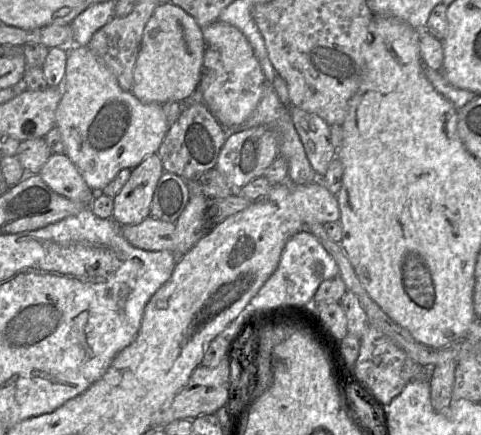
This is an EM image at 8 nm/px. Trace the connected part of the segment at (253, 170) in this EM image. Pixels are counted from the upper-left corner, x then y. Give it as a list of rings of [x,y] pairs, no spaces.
[[[263,126],[251,127],[239,132],[228,133],[215,168],[237,191],[253,179],[263,176],[265,170],[279,155],[277,134]]]

